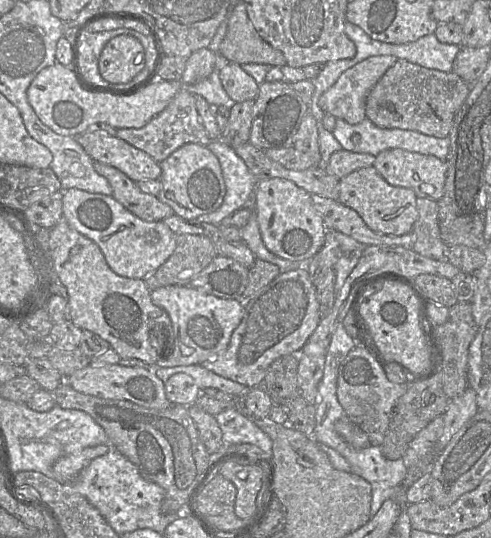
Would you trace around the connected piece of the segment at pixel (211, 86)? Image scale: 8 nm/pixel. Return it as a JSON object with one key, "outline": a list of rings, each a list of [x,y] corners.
{"outline":[[[217,52],[215,68],[212,73],[196,84],[182,84],[182,87],[192,94],[206,99],[209,104],[223,105],[230,109],[236,102],[226,93],[219,78],[219,69],[227,62],[228,60]]]}

